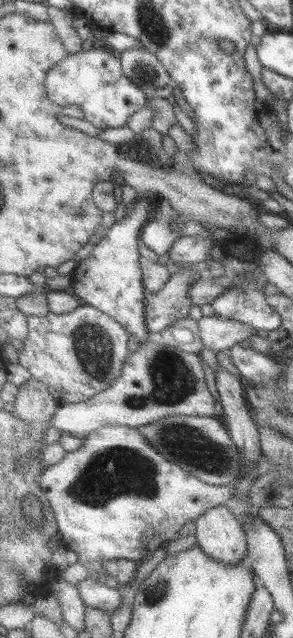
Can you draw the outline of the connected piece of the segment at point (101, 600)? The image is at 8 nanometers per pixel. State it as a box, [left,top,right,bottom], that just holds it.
[79,578,126,614]

